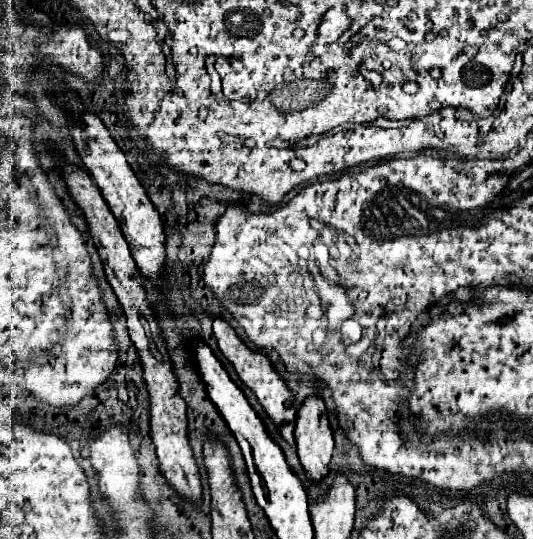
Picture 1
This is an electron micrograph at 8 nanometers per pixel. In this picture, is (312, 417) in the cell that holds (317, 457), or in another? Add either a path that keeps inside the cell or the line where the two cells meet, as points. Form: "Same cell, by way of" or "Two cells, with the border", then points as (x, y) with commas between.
Same cell, by way of (315, 439)

